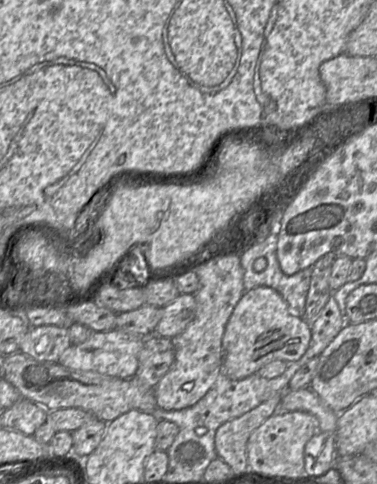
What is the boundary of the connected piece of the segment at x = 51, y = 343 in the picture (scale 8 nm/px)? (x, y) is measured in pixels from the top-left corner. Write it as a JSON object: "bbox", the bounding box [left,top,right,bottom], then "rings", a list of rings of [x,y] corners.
{"bbox":[19,325,71,362],"rings":[[[43,325],[30,328],[19,351],[39,361],[58,362],[71,345],[68,327]]]}

